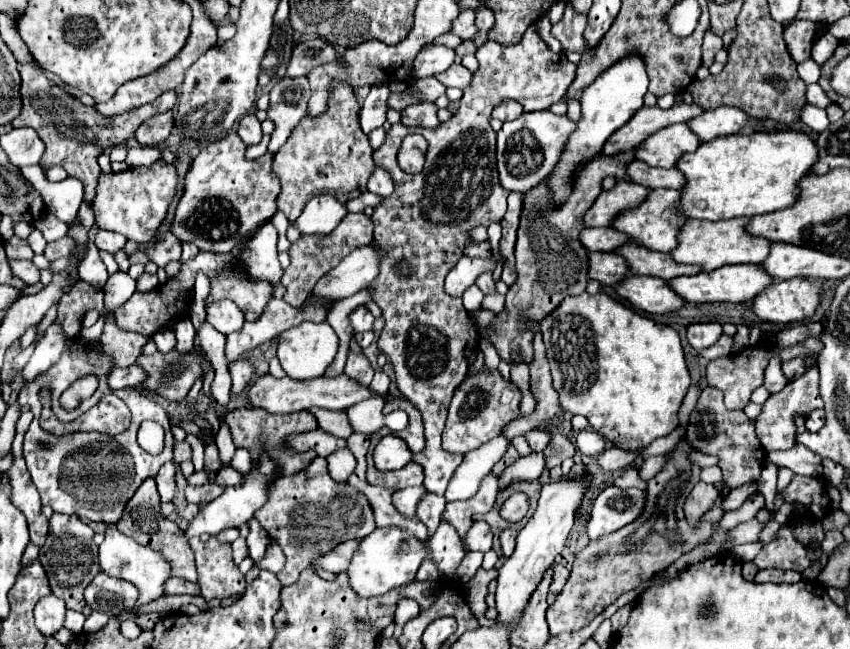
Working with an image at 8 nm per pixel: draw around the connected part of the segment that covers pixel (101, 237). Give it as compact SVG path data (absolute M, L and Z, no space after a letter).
M99 231L95 237L95 247L99 251L107 251L111 255L115 255L117 251L121 251L125 247L127 239L121 237L119 233L109 233L109 231Z

